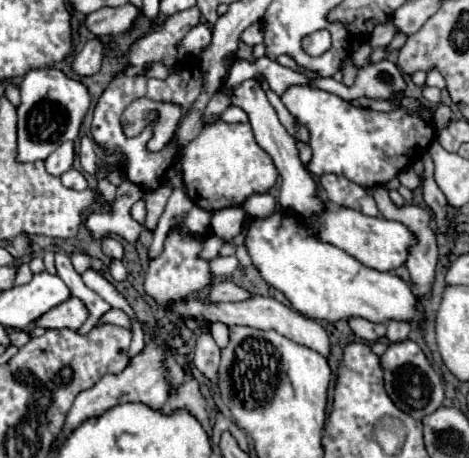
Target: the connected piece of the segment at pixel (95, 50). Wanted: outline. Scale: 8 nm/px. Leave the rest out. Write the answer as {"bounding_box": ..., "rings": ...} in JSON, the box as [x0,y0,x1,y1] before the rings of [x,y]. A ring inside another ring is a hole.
{"bounding_box":[72,39,104,77],"rings":[[[92,39],[86,43],[86,47],[74,57],[72,61],[72,71],[80,77],[88,77],[94,75],[100,69],[102,63],[102,55],[104,55],[104,43],[98,39]]]}

